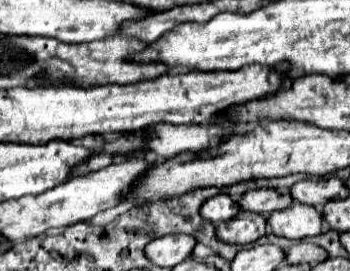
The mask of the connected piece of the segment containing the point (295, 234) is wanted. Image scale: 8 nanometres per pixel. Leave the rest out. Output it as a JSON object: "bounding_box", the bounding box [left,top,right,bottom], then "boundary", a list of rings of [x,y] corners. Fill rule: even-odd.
{"bounding_box":[268,202,324,240],"boundary":[[[294,202],[286,210],[272,212],[268,216],[268,224],[272,226],[272,232],[290,240],[304,240],[310,236],[322,234],[324,214],[316,206]]]}

